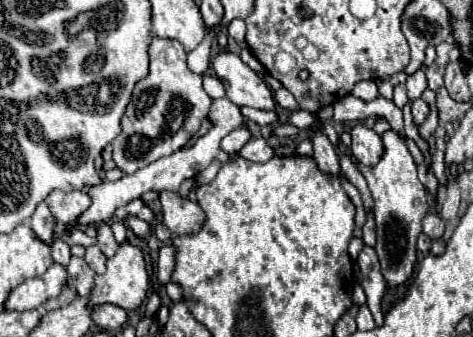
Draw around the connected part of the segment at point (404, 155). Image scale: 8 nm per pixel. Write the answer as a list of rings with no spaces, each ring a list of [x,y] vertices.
[[[384,131],[382,135],[384,155],[372,167],[360,165],[358,169],[368,181],[368,189],[374,199],[374,221],[376,221],[376,253],[380,257],[382,275],[388,287],[398,287],[412,275],[412,267],[416,263],[416,237],[422,231],[422,219],[428,211],[428,193],[424,185],[416,177],[414,159],[404,143],[404,139],[396,131]]]

